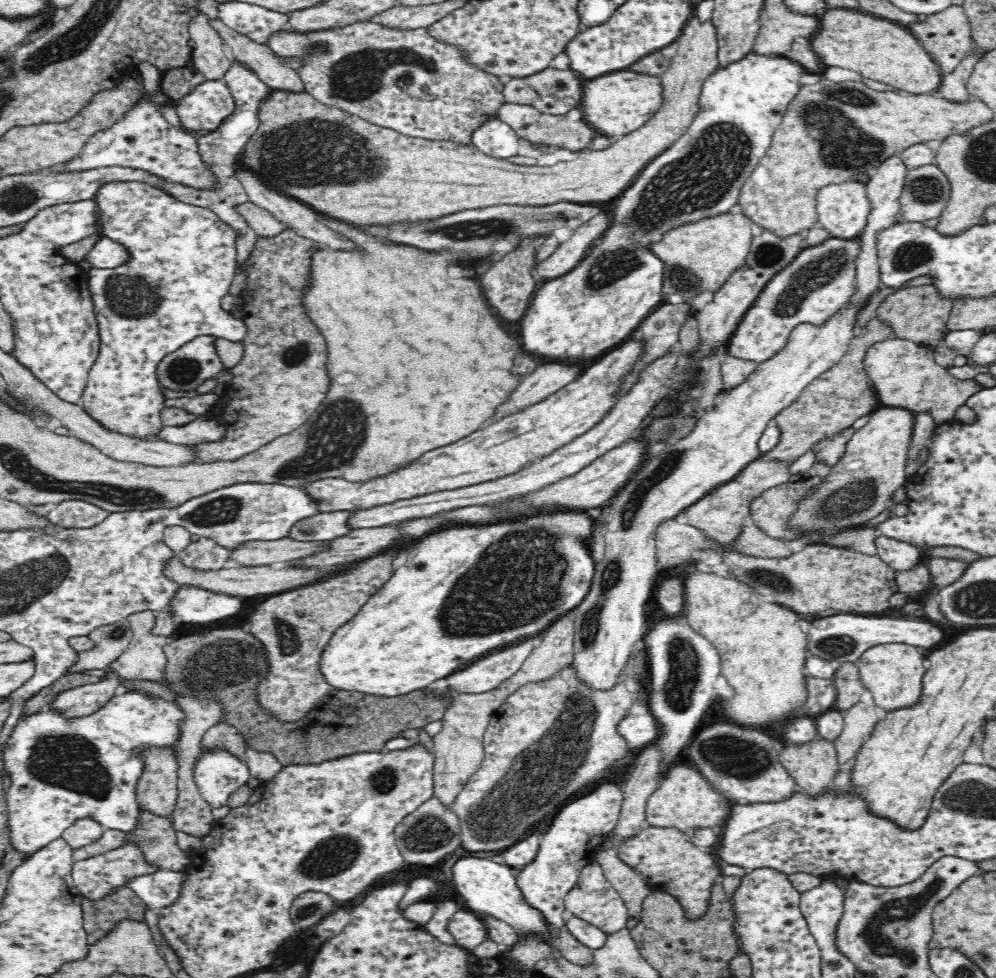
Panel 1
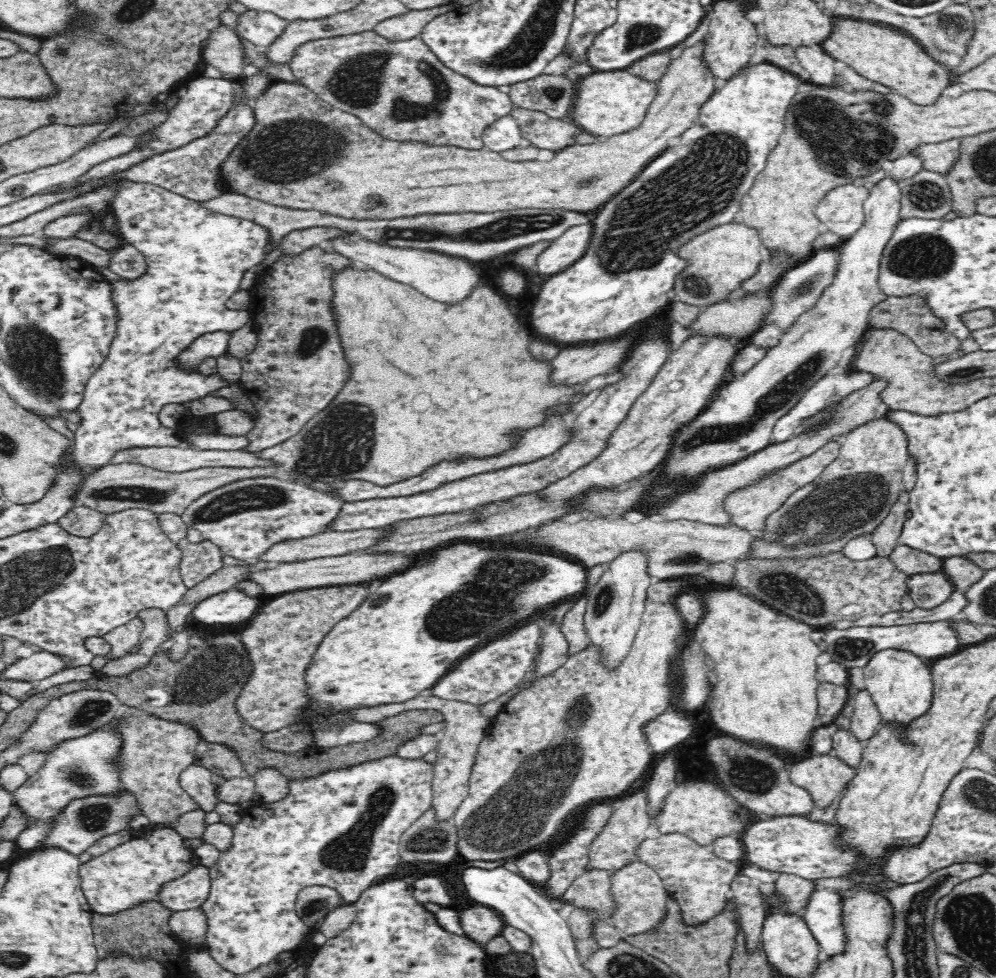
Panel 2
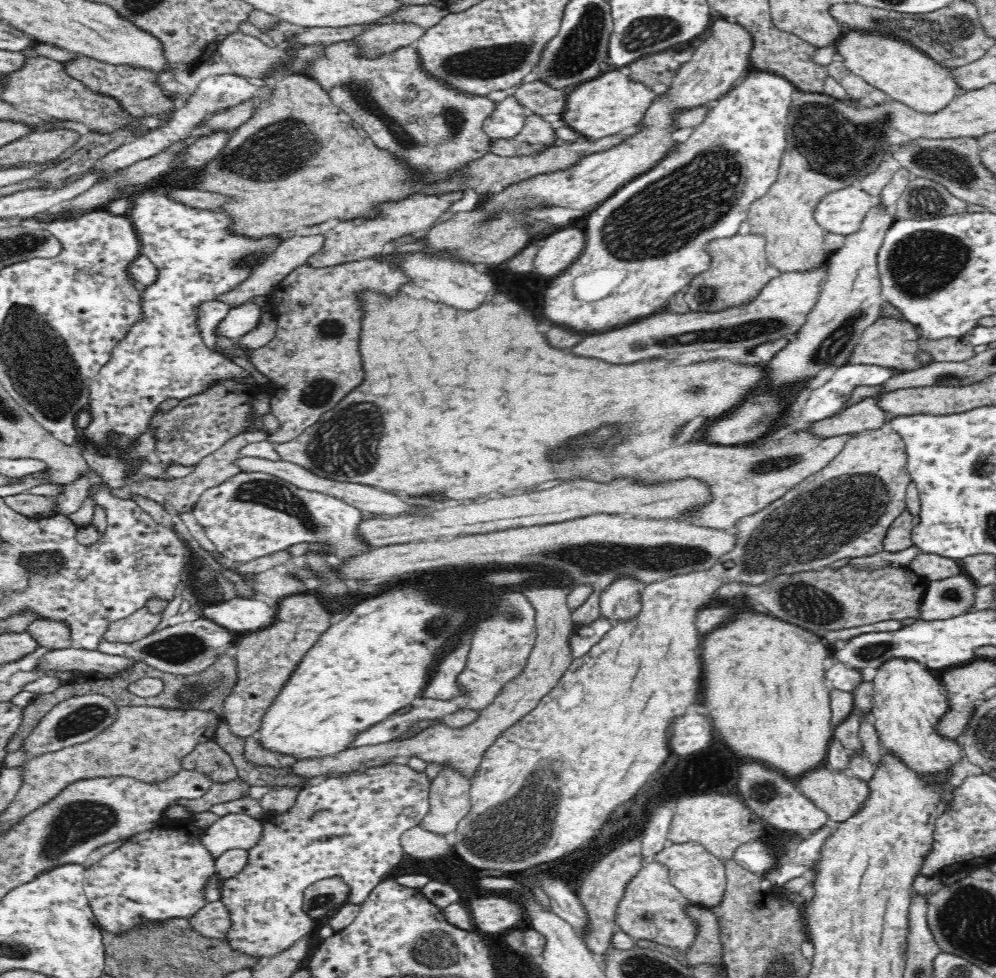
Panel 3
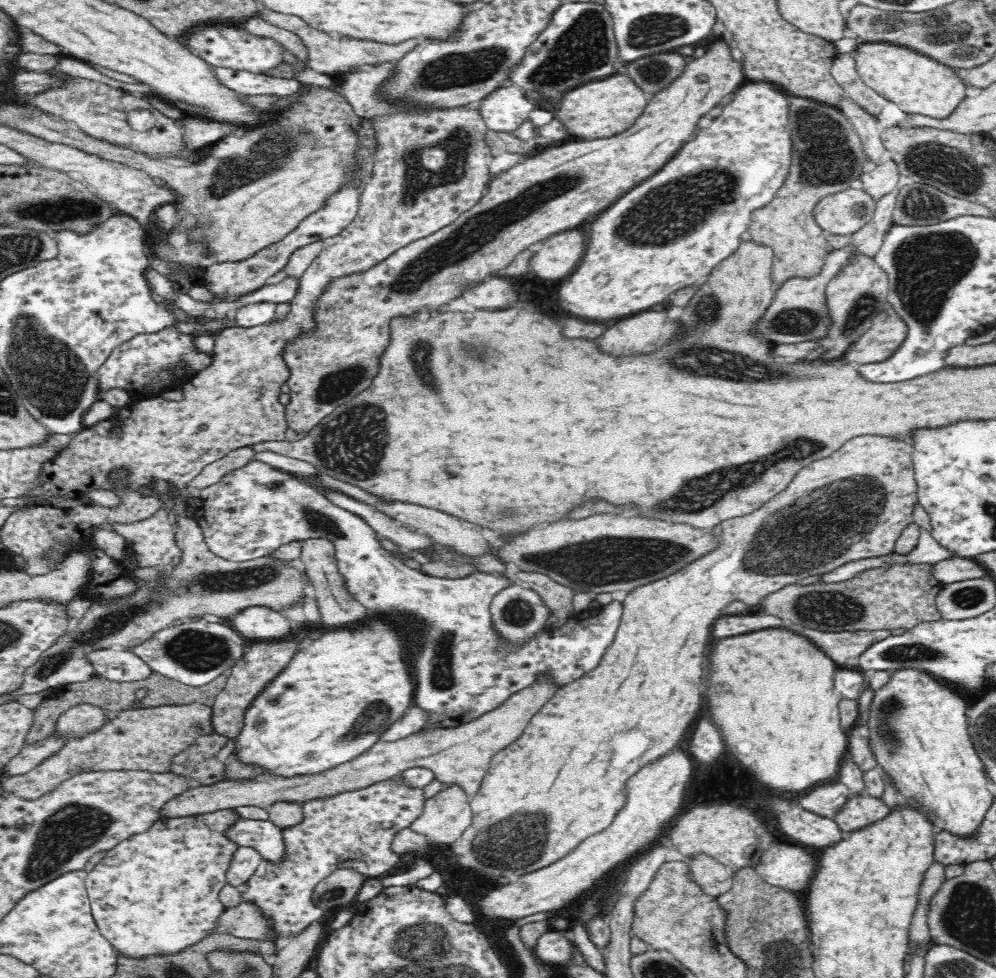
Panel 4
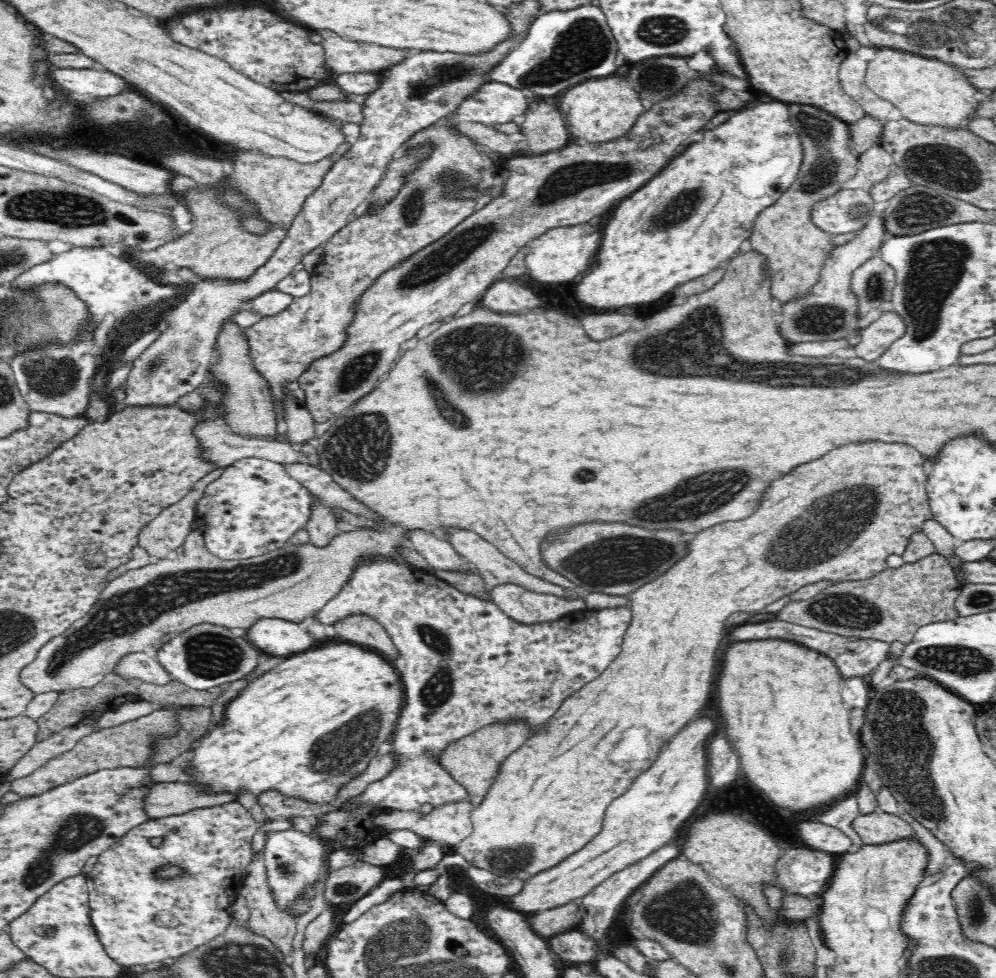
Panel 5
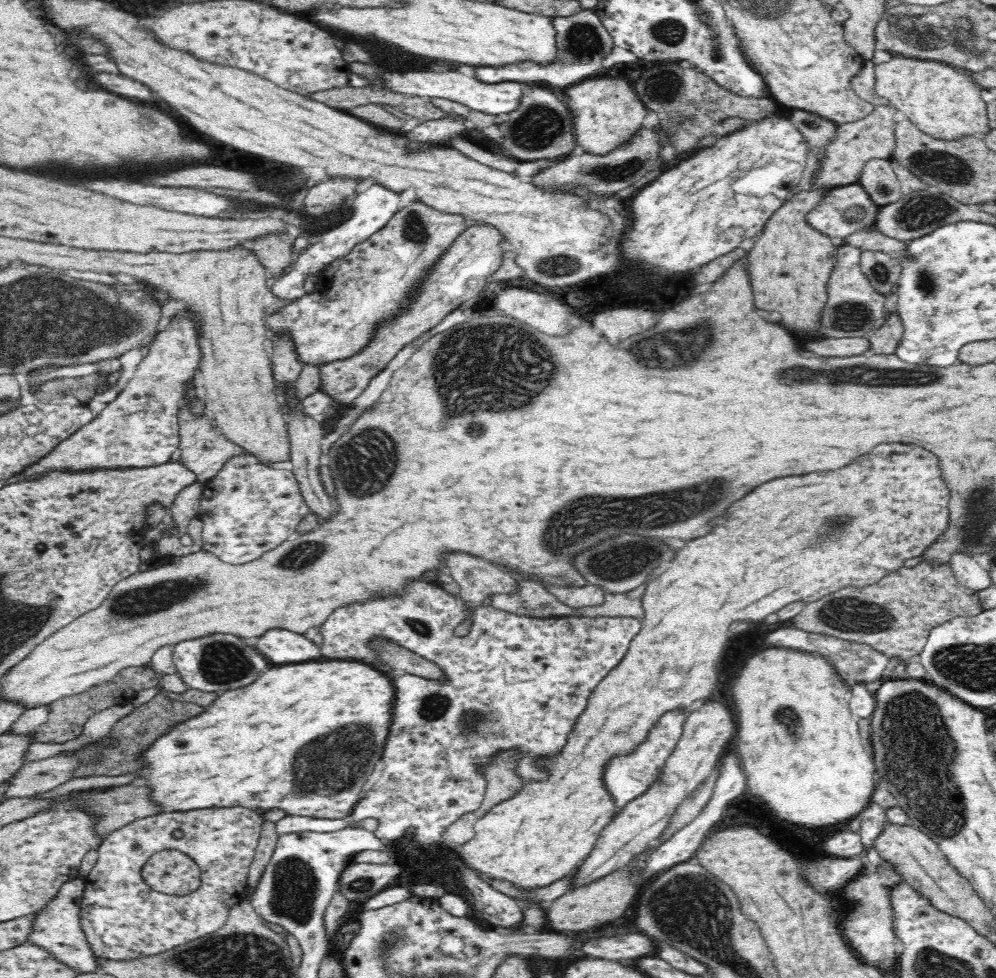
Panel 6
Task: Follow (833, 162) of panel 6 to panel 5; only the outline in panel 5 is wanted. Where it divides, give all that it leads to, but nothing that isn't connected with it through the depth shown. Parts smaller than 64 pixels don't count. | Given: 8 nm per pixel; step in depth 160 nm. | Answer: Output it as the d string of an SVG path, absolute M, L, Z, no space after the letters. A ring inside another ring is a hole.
M865 115L860 120L847 123L850 133L848 150L859 158L870 148L882 147L885 122L874 116Z

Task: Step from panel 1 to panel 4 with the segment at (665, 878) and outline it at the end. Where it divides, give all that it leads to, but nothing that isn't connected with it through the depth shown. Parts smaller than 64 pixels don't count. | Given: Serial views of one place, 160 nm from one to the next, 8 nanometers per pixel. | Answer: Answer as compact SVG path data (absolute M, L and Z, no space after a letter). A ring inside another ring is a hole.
M698 855L690 861L689 869L701 889L710 896L719 897L730 890L733 884L733 874L722 863L708 855Z

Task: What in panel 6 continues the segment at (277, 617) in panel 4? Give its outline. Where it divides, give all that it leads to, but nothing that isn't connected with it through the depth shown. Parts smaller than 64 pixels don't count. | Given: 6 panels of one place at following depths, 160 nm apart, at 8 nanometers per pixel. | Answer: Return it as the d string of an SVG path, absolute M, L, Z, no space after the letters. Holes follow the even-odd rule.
M268 630L254 646L259 653L277 665L310 662L323 658L320 647L304 635L288 632L288 630Z

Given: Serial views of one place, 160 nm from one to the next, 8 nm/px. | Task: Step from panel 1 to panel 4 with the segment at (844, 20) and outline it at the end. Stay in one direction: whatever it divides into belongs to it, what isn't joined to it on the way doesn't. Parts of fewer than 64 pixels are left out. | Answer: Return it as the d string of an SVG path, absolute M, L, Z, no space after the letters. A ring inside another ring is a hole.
M866 43L857 46L855 56L856 70L863 82L876 93L898 105L904 113L910 115L922 115L938 120L950 118L954 110L964 102L967 85L958 77L953 67L946 66L929 56L907 49L906 47L891 45L888 43Z

